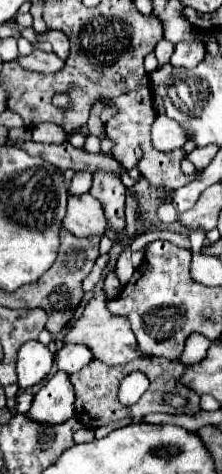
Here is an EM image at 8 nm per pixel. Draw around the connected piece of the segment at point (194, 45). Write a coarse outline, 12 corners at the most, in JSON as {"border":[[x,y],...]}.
{"border":[[202,40],[178,42],[172,66],[194,68],[204,58]]}

